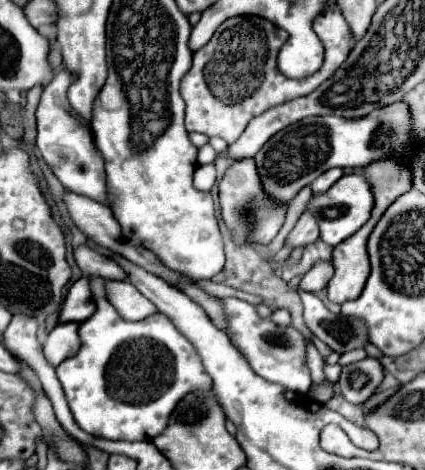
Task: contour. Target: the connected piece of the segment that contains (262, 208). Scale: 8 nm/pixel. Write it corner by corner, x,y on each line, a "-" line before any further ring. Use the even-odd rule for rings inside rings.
252,158
244,160
234,160
224,178
218,184
220,190
220,206
222,206
222,220
230,228
232,236
236,236
236,244
244,244
252,240
254,244
270,244
278,230
284,224
286,212
288,212
288,202
280,204
278,200
272,200
264,192
264,186
260,184
260,176
256,172
256,164

